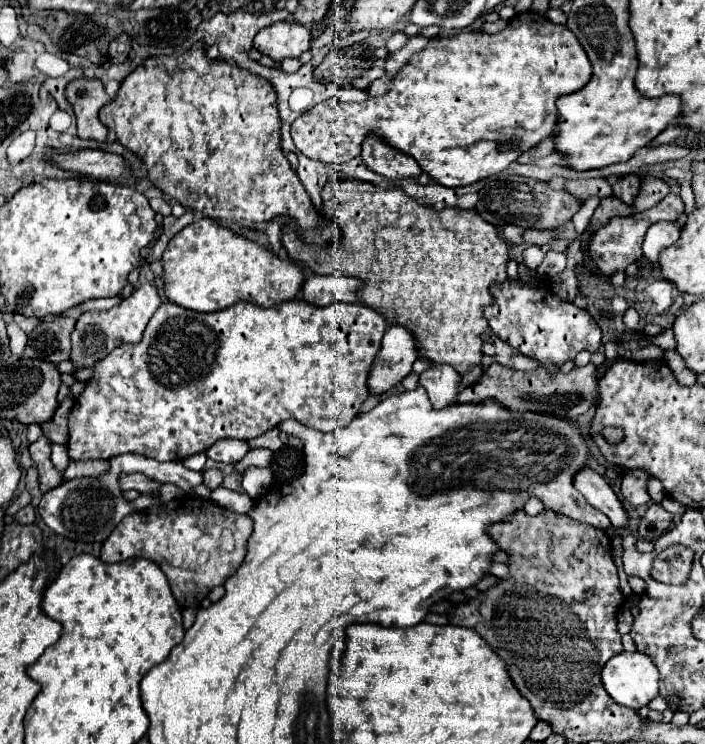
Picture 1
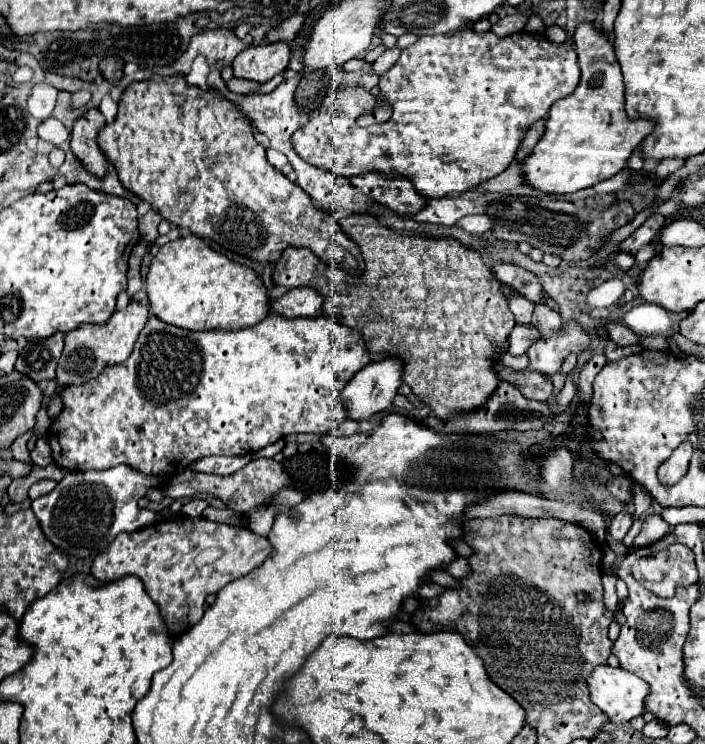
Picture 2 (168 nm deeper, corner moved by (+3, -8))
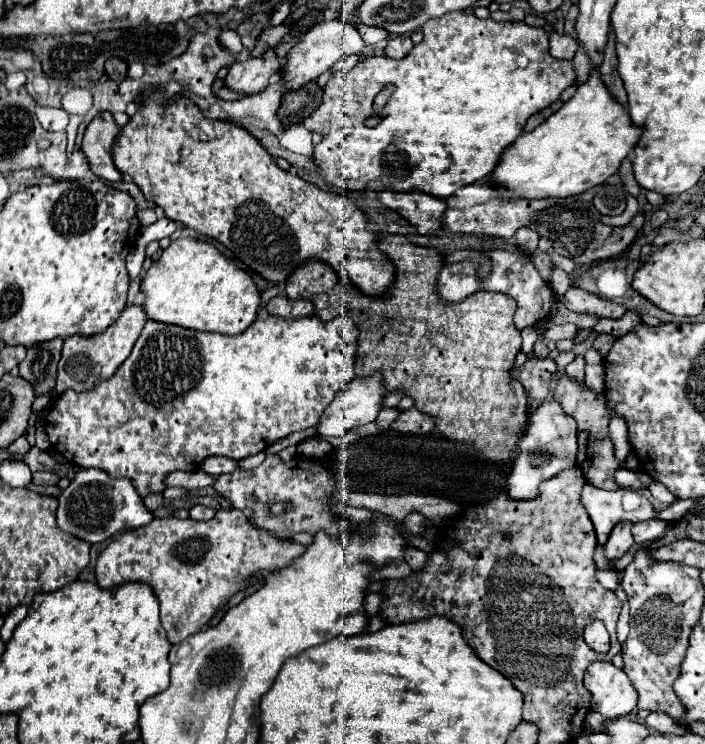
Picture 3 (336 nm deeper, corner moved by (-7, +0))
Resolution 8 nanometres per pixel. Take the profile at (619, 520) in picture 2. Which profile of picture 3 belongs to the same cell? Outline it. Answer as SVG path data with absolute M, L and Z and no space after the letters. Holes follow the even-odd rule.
M622 521L620 525L616 525L606 541L606 557L608 559L618 559L622 557L630 547L632 547L634 539L632 539L632 523L630 521Z

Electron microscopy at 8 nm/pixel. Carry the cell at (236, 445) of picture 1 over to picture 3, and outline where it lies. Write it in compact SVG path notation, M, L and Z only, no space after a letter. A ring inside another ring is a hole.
M208 457L200 469L208 475L222 475L222 473L232 473L238 469L238 461L230 457Z

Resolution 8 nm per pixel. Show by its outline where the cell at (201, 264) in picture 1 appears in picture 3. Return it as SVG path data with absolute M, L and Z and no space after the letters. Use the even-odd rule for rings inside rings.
M180 237L162 251L162 257L152 263L146 277L142 279L142 291L146 295L144 309L150 319L180 325L186 329L226 333L226 335L238 335L246 327L250 327L252 321L256 319L256 313L260 307L260 291L258 291L252 275L248 271L238 269L212 243L192 239L192 237Z

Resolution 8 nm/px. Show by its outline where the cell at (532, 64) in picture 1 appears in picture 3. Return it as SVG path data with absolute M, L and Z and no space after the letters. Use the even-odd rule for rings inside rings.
M456 11L448 13L436 21L428 21L422 25L424 39L412 47L412 51L402 57L402 59L390 59L390 57L366 57L356 63L354 69L350 71L338 71L332 75L332 79L324 87L324 97L322 105L308 117L304 119L304 127L312 133L320 133L322 141L314 147L314 161L320 165L320 173L328 183L334 183L336 187L342 187L346 191L376 191L376 189L392 189L392 191L408 191L408 189L420 189L424 193L430 193L434 197L450 197L454 189L460 189L468 183L480 181L488 177L496 165L500 163L500 155L504 153L506 147L510 147L524 129L524 123L530 115L542 111L544 107L552 105L560 93L576 83L576 71L574 71L574 61L572 59L556 59L550 55L550 39L548 33L542 27L530 27L524 21L492 21L492 19L478 19L470 11ZM388 83L394 83L394 93L388 99L386 107L378 113L372 111L372 101L378 95L380 89L384 89Z

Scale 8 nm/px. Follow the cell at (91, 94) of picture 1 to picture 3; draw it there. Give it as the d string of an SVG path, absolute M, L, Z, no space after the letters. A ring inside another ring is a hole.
M102 111L96 115L96 119L90 121L82 139L82 151L90 163L90 169L94 171L94 175L106 181L122 179L122 173L116 169L110 151L118 133L120 127L116 125L114 117L108 111Z

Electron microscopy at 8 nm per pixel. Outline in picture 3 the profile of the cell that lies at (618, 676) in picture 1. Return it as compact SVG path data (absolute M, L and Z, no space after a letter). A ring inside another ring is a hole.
M596 661L586 669L584 685L592 693L592 709L606 719L620 719L638 705L638 693L630 677L612 663Z

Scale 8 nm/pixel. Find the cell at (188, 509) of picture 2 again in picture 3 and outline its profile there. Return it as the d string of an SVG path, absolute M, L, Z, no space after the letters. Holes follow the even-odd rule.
M194 505L192 509L190 509L190 517L192 519L196 519L196 521L208 521L208 519L212 519L214 517L214 509L212 507L204 507L204 505Z

